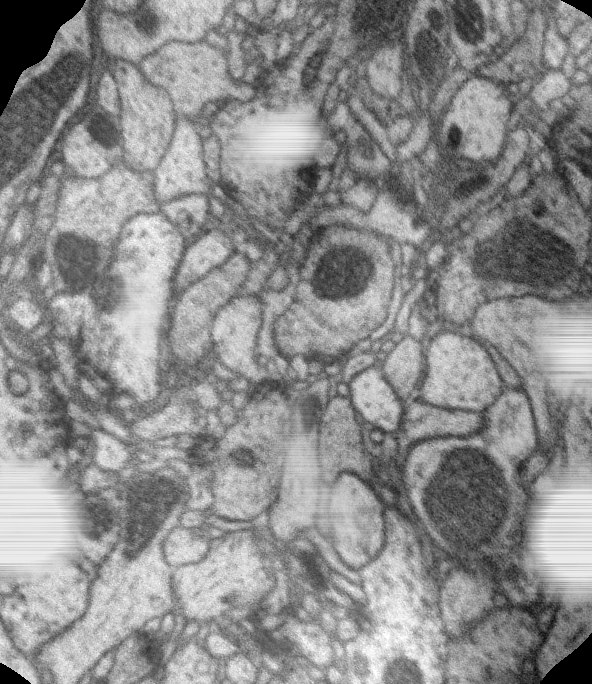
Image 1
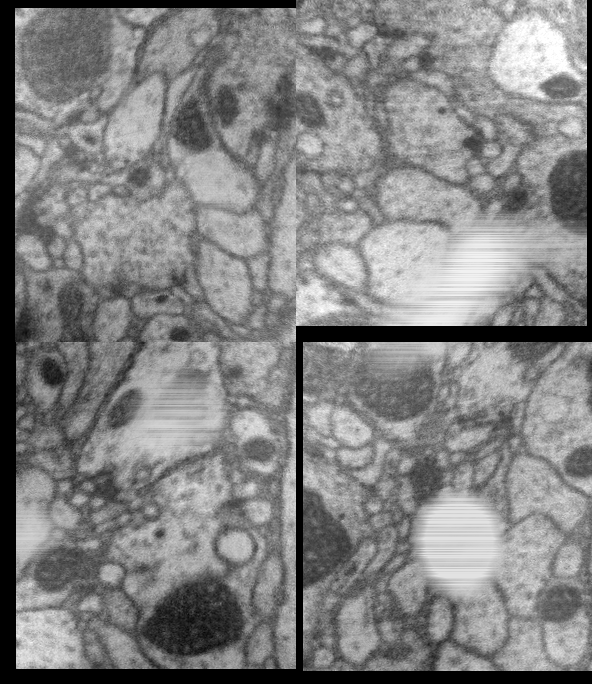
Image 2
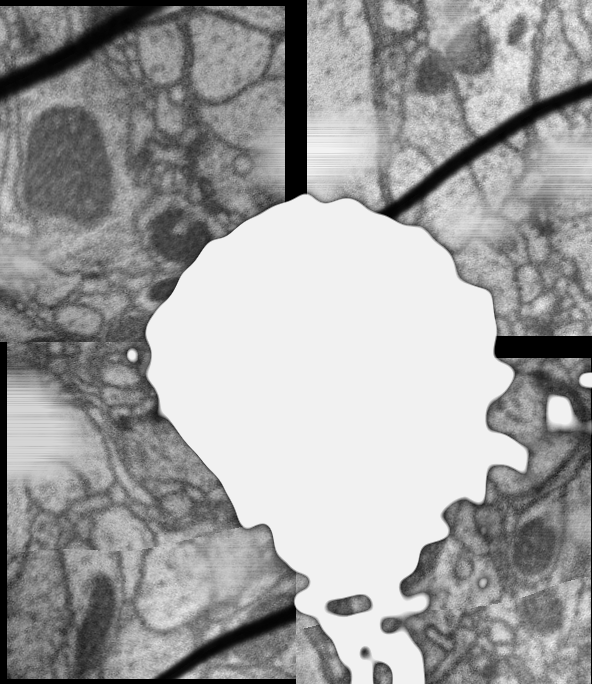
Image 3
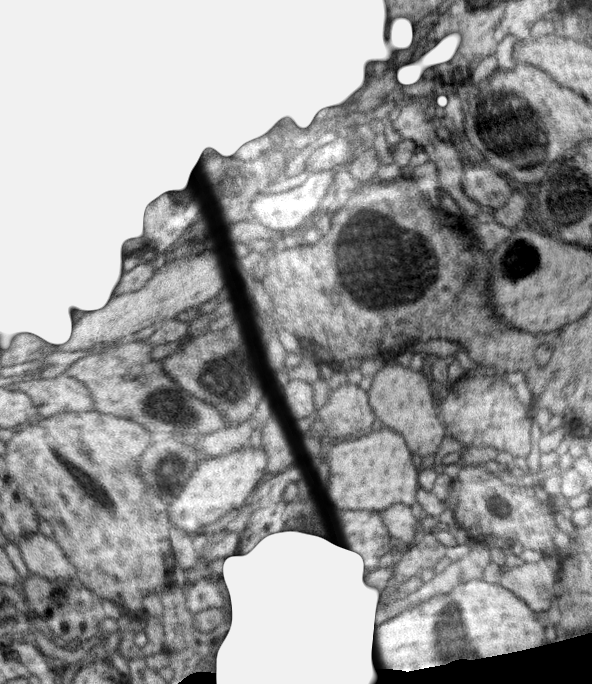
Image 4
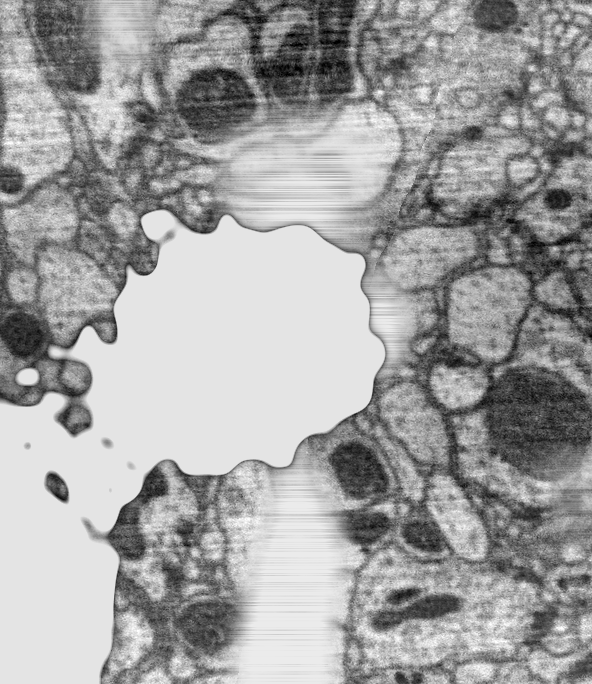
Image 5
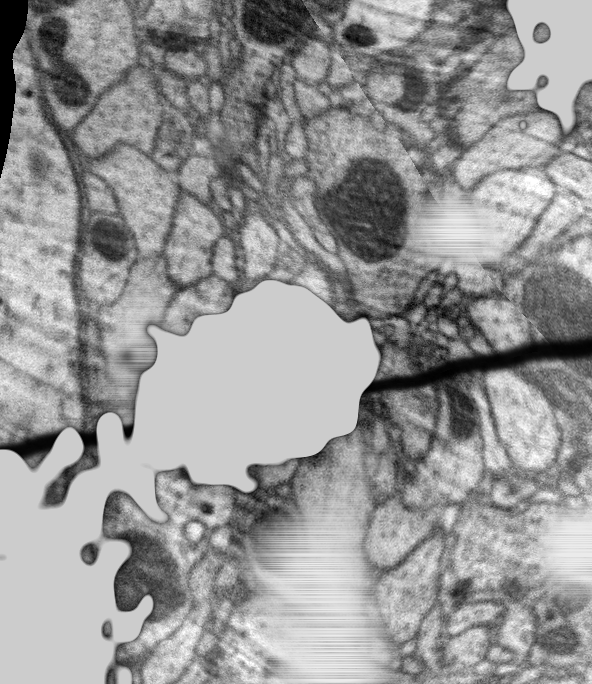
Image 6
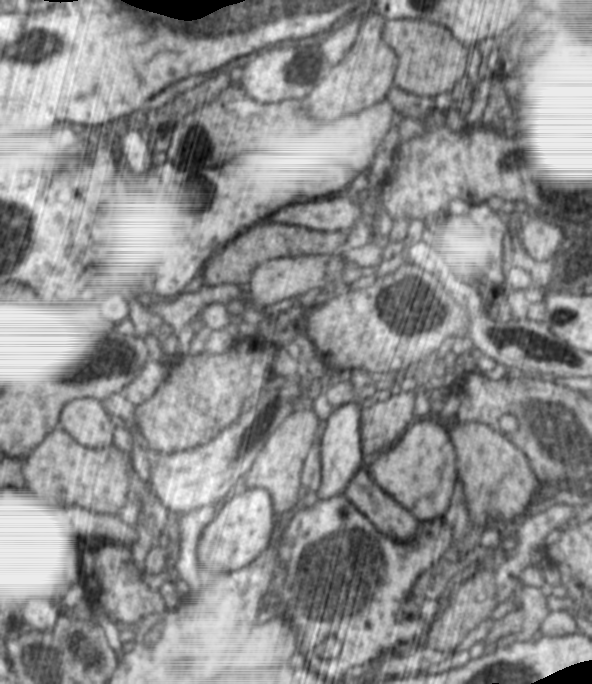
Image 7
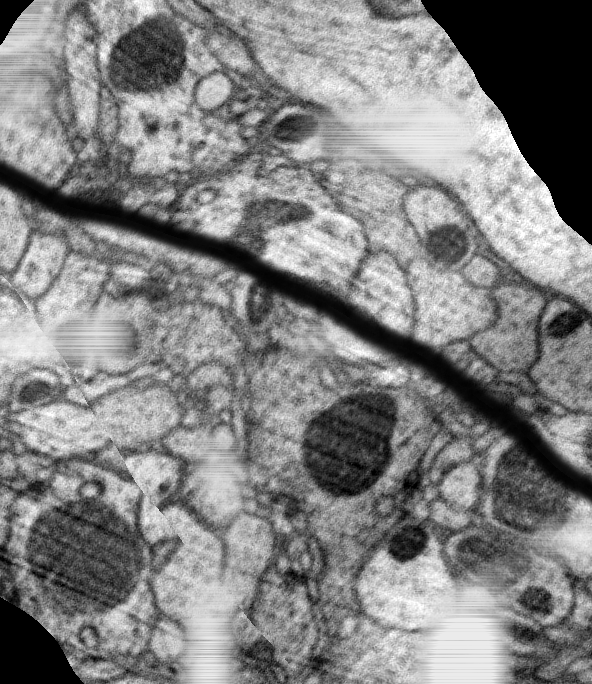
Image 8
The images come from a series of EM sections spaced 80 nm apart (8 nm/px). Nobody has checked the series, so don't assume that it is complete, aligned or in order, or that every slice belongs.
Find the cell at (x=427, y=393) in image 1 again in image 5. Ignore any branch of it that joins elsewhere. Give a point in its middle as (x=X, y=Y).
(x=485, y=307)

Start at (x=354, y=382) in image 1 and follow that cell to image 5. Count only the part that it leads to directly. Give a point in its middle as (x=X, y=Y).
(x=458, y=387)

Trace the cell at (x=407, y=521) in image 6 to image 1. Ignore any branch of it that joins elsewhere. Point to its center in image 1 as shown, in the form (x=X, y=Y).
(x=182, y=548)

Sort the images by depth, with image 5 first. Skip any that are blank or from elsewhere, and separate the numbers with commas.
5, 4, 8, 2, 6, 3, 7, 1

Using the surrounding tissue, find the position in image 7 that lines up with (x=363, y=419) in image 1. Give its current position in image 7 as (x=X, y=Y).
(x=315, y=450)

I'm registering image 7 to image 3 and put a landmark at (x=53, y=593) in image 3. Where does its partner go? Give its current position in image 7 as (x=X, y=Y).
(x=196, y=432)

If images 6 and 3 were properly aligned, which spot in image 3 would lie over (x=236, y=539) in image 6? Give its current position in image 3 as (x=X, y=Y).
(x=501, y=553)

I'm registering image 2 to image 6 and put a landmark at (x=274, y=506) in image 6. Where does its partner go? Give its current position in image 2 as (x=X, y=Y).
(x=65, y=548)

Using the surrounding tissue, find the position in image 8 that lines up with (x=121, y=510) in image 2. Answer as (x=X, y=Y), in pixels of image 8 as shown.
(x=172, y=192)

